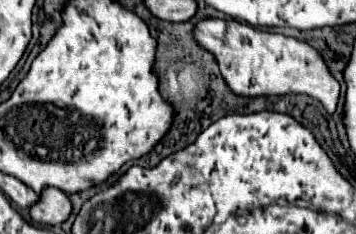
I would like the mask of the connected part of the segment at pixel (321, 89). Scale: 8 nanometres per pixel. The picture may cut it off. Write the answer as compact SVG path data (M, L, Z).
M206 18L202 22L198 22L194 36L198 38L198 42L202 46L206 46L206 50L210 50L216 60L218 66L222 70L222 76L226 78L226 84L230 86L230 90L234 90L234 94L238 96L274 96L274 94L308 94L316 100L322 102L322 106L326 108L328 114L334 114L336 104L338 104L338 94L340 94L340 84L336 82L336 78L330 74L322 54L312 48L308 42L304 40L296 40L284 34L272 34L272 32L260 32L248 24L242 24L238 20L212 20Z

